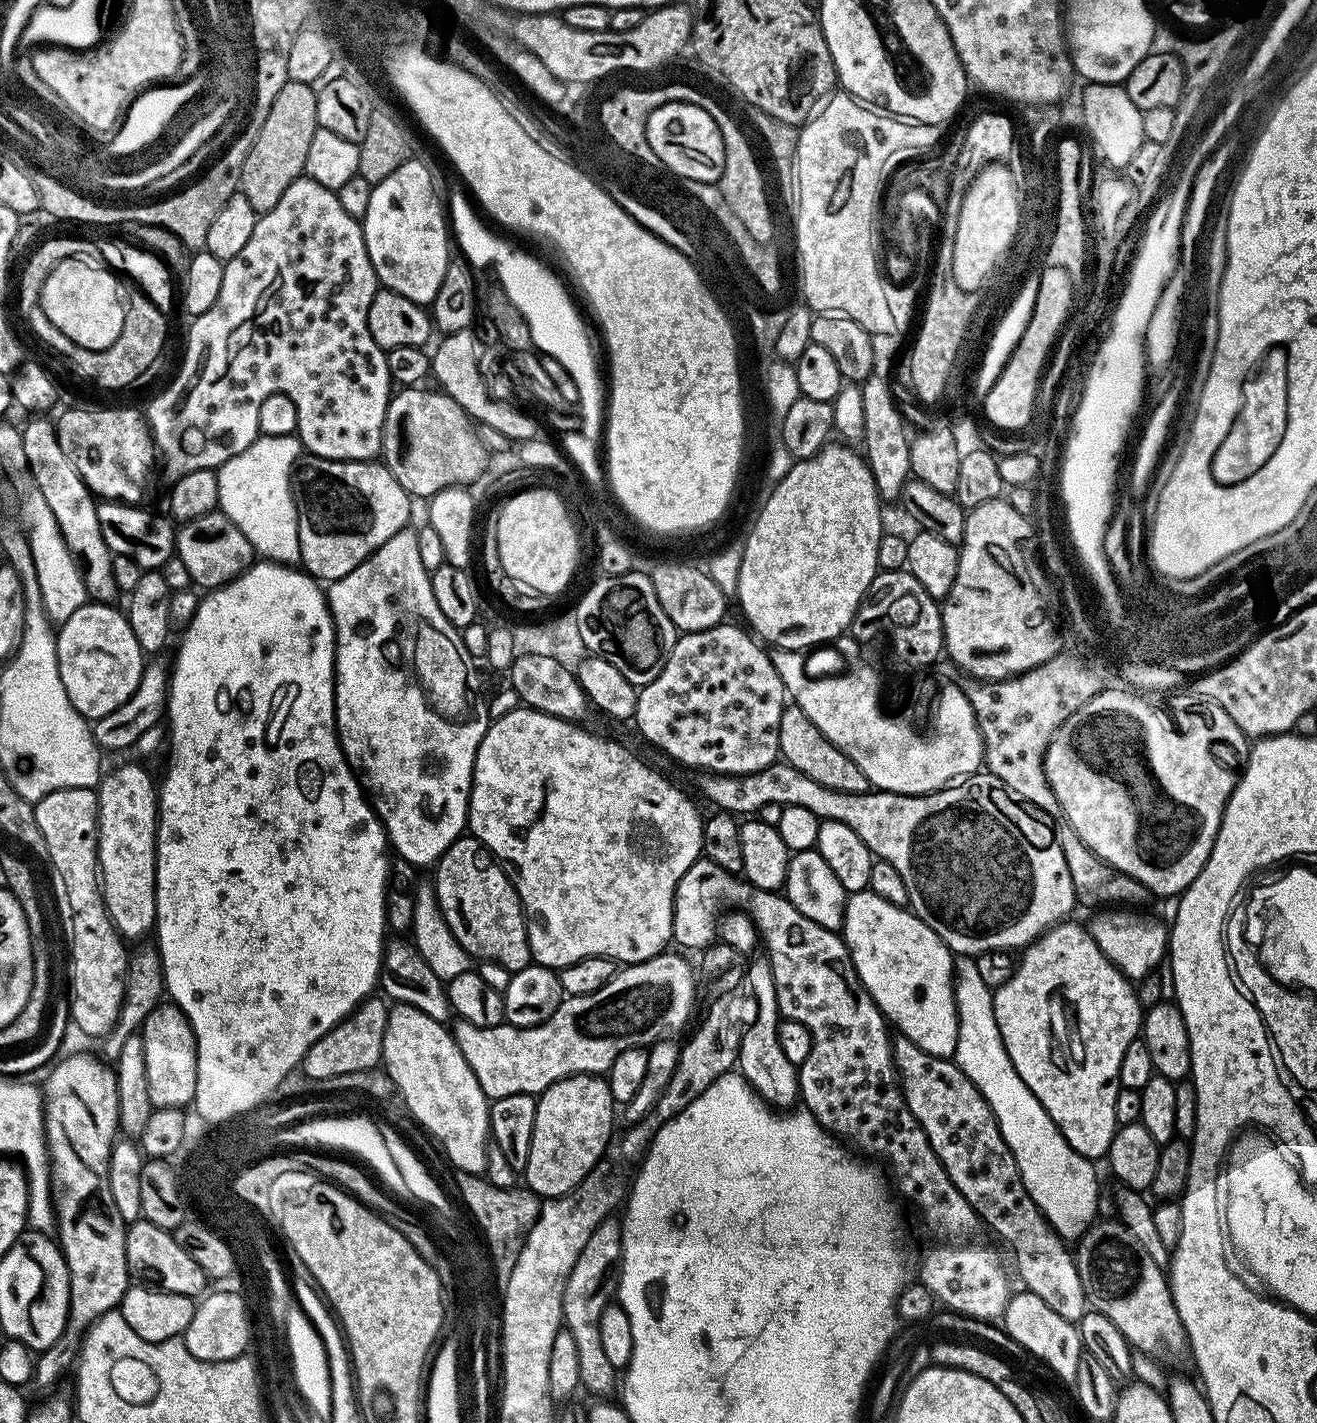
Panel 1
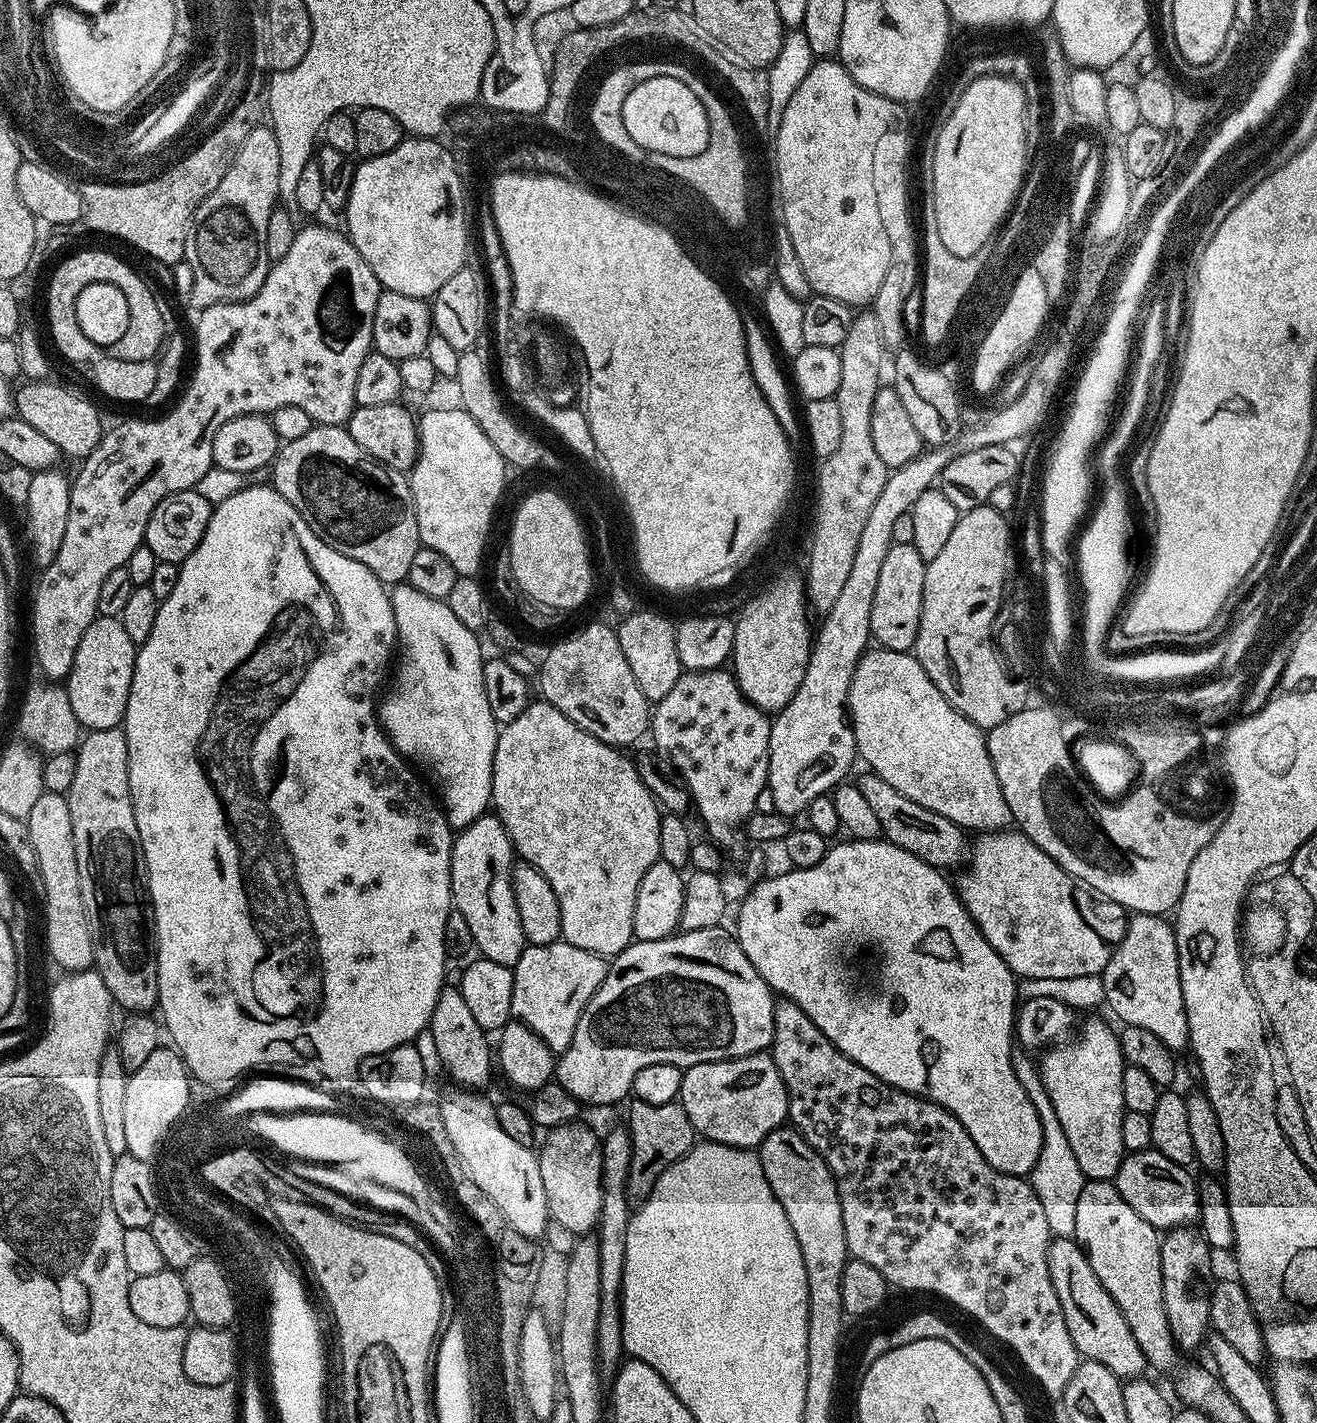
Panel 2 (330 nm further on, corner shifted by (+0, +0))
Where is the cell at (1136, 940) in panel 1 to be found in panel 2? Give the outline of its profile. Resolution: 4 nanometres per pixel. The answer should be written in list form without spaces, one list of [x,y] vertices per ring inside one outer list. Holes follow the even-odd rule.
[[[1135,913],[1129,917],[1127,932],[1101,973],[1107,1007],[1125,1025],[1145,1027],[1173,1052],[1187,1049],[1189,1022],[1184,1010],[1180,963],[1173,925],[1161,915]]]

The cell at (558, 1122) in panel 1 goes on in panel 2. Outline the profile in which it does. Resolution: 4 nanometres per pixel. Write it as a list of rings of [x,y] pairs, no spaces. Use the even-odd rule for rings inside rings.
[[[581,1122],[563,1124],[551,1129],[548,1136],[538,1148],[538,1159],[542,1170],[542,1187],[546,1190],[546,1202],[548,1203],[548,1215],[553,1221],[566,1226],[578,1238],[589,1235],[600,1223],[600,1211],[602,1210],[602,1143],[599,1135],[595,1136],[586,1125]]]

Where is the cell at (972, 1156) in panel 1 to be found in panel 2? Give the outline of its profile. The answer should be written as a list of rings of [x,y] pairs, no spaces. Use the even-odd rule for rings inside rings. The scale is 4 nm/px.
[[[1053,1239],[1048,1246],[1048,1269],[1050,1282],[1054,1282],[1054,1294],[1058,1294],[1058,1302],[1077,1353],[1084,1360],[1106,1366],[1106,1370],[1119,1376],[1121,1381],[1143,1377],[1146,1361],[1142,1350],[1134,1340],[1126,1318],[1122,1318],[1122,1310],[1118,1310],[1114,1298],[1106,1294],[1106,1286],[1098,1282],[1098,1274],[1090,1270],[1090,1262],[1075,1239]]]

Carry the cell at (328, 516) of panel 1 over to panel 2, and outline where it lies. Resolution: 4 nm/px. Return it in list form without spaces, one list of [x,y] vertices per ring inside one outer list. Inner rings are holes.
[[[316,424],[310,434],[281,443],[270,465],[271,472],[271,487],[276,488],[278,494],[298,510],[298,514],[302,514],[306,526],[310,526],[326,546],[338,550],[338,554],[346,554],[346,558],[354,558],[354,562],[362,562],[362,566],[370,569],[386,586],[407,581],[410,562],[422,545],[412,486],[405,473],[387,468],[366,454],[366,450],[354,442],[347,427],[338,424]]]

